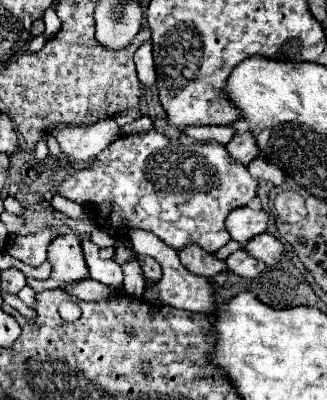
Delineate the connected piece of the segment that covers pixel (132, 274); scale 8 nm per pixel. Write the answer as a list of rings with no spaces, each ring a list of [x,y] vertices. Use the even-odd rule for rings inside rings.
[[[133,256],[125,264],[121,264],[121,268],[123,268],[123,274],[125,274],[125,286],[123,286],[125,292],[129,296],[141,298],[143,296],[143,268],[141,268],[139,258]]]

